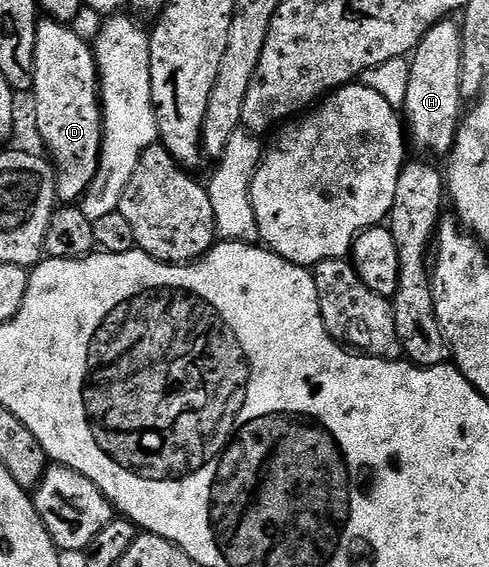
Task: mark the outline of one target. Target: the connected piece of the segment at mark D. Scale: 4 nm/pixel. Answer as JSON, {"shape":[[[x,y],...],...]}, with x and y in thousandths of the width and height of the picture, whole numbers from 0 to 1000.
{"shape":[[[90,30],[74,42],[63,166],[74,168],[74,231],[90,250],[88,265],[115,296],[117,353],[131,362],[162,360],[184,333],[204,289],[213,240],[204,127],[196,122],[196,101],[184,76],[117,34]]]}

